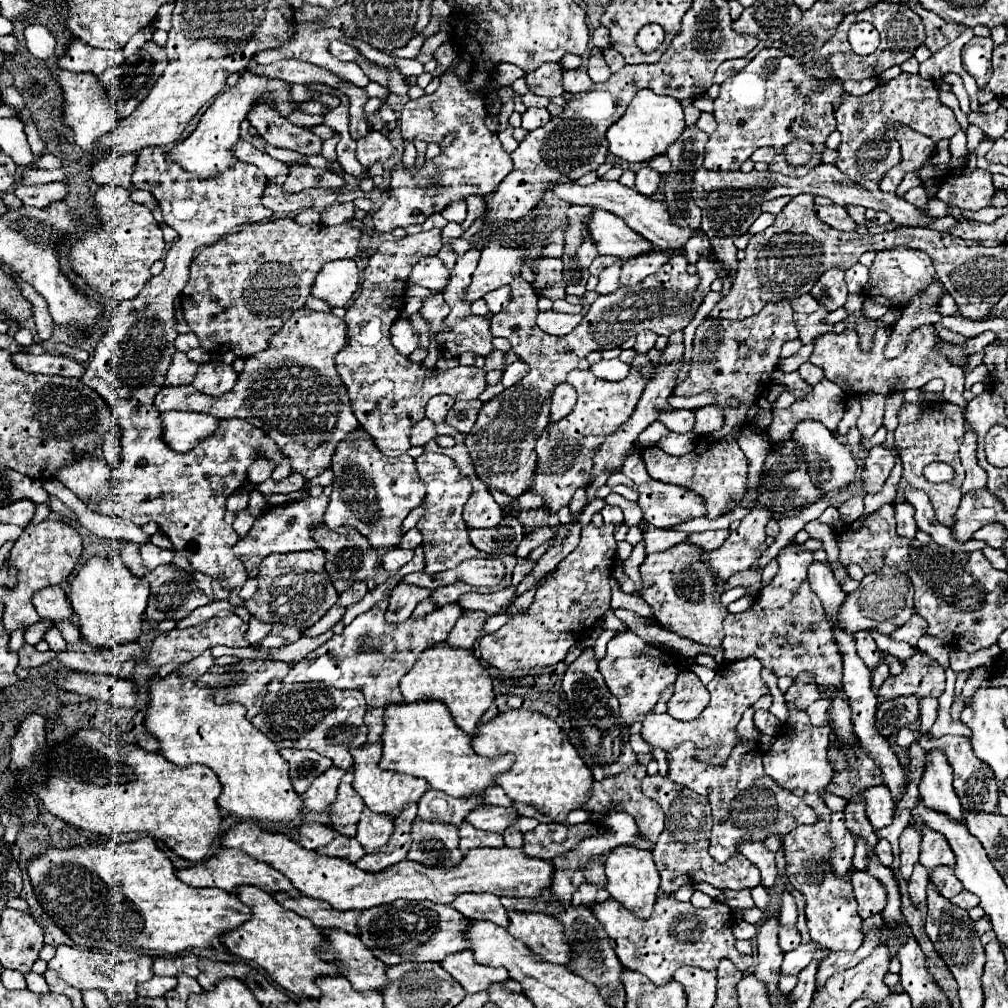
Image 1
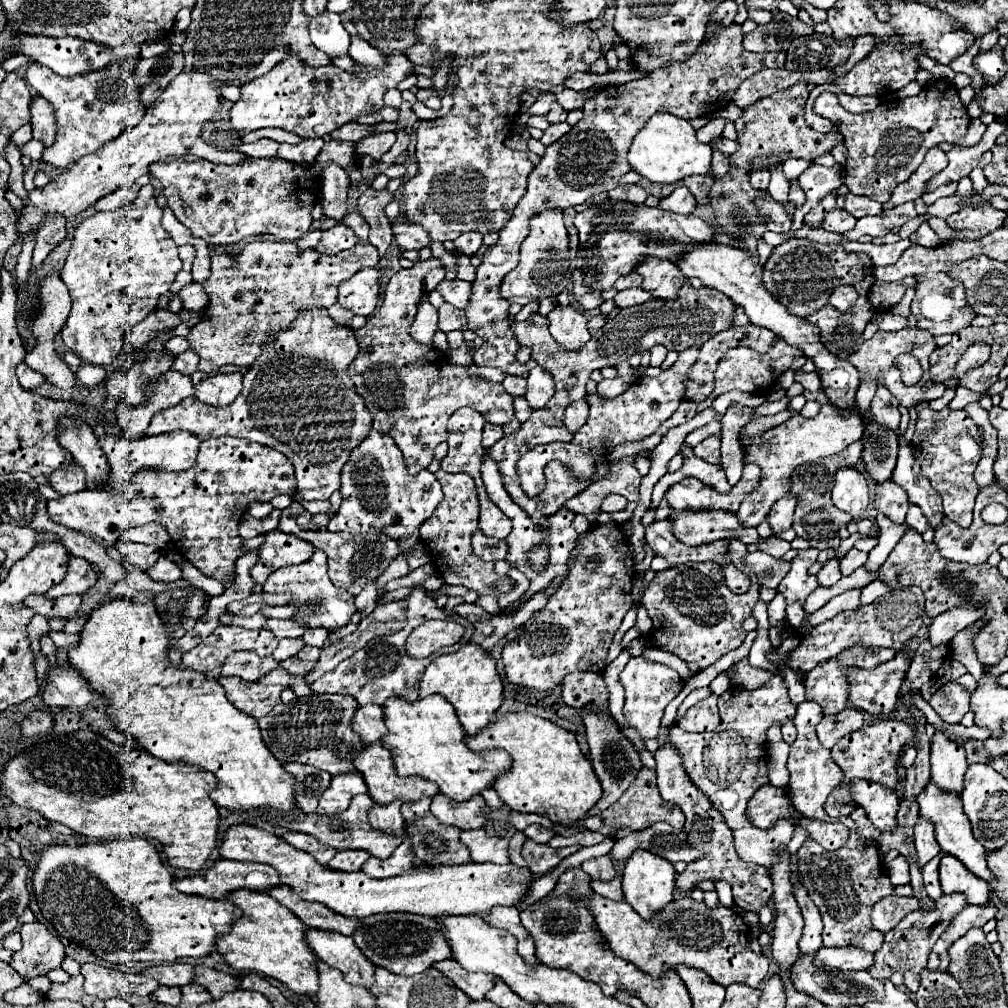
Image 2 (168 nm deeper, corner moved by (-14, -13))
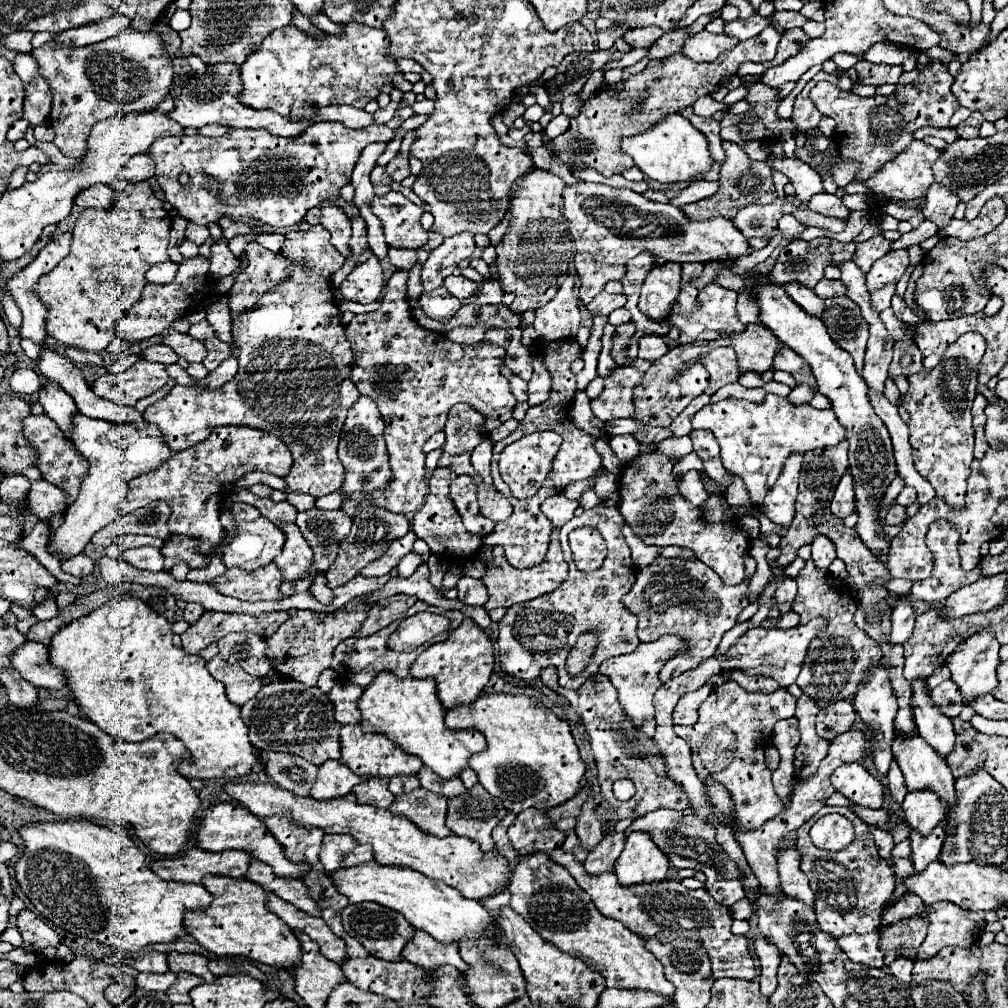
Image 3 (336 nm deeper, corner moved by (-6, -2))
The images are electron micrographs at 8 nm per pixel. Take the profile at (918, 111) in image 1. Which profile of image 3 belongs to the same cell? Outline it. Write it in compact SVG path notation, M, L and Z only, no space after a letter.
M930 58L926 68L920 70L920 76L912 84L898 84L896 92L890 96L872 96L872 98L860 98L852 92L840 90L838 86L830 82L818 82L810 98L814 106L820 110L820 114L834 118L836 130L834 130L834 142L838 144L838 150L844 158L856 160L862 164L860 172L856 174L856 182L866 182L868 176L876 174L878 168L882 168L888 160L898 156L912 140L914 132L922 126L936 126L946 128L952 114L960 108L956 104L950 86L952 76L940 60Z

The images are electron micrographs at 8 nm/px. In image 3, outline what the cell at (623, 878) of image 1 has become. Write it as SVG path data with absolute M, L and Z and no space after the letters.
M644 832L628 834L626 848L614 864L614 872L624 886L664 880L668 868L668 856Z

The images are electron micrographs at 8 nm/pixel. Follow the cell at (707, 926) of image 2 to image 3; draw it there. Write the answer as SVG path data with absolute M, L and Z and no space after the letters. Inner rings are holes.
M562 848L554 850L550 858L564 866L578 882L582 890L586 890L596 904L596 908L618 922L622 922L630 932L642 938L660 938L660 940L674 940L674 938L692 938L700 940L712 960L714 978L740 978L740 980L754 980L756 966L748 952L748 940L744 936L734 936L730 932L732 918L728 908L718 904L706 890L686 890L680 882L664 880L664 882L650 882L650 884L634 884L622 886L614 872L602 872L592 876L586 872L584 864L580 864L572 852ZM690 926L690 928L686 928Z

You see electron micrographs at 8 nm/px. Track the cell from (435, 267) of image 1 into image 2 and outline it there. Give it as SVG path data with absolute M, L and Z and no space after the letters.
M444 279L438 283L436 291L444 297L446 303L458 307L458 309L464 309L468 305L468 299L470 299L470 283L468 281L462 281L462 279Z

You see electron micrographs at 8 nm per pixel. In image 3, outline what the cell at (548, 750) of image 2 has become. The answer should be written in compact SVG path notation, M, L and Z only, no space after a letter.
M482 694L472 704L460 704L458 708L446 710L444 716L446 724L450 728L476 728L486 736L486 750L472 754L468 760L468 766L478 774L478 782L496 798L502 800L504 808L518 814L526 808L540 808L550 810L554 806L564 804L576 792L582 788L582 778L586 772L586 766L578 754L578 746L570 734L570 726L566 720L560 720L552 710L546 706L534 704L524 694Z

